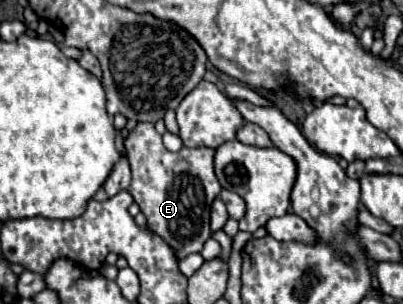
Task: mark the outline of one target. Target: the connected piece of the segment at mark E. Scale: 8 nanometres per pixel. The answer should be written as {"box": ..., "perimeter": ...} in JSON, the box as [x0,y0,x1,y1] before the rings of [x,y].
{"box":[125,123,221,257],"perimeter":[[[137,123],[125,141],[125,149],[133,175],[127,191],[145,213],[149,229],[161,235],[173,247],[177,257],[201,253],[203,243],[211,237],[211,203],[221,191],[213,171],[215,149],[181,147],[177,153],[171,153],[163,147],[161,135],[151,123]]]}

